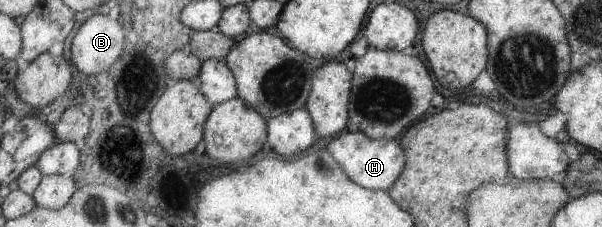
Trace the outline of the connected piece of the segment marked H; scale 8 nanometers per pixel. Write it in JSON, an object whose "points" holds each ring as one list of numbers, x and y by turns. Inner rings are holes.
{"points":[[348,131,338,138,332,138,324,151,330,153,338,164,342,164,342,170,351,181,373,191,387,191,404,166,404,149,401,144,394,139,367,137,362,131]]}

